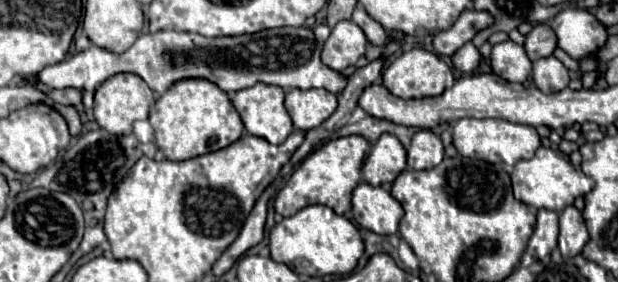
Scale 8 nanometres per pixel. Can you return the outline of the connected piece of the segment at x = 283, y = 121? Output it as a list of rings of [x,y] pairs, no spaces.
[[[255,84],[239,90],[233,96],[233,106],[239,112],[245,130],[271,144],[285,142],[293,132],[293,122],[283,106],[283,90],[279,86]]]

